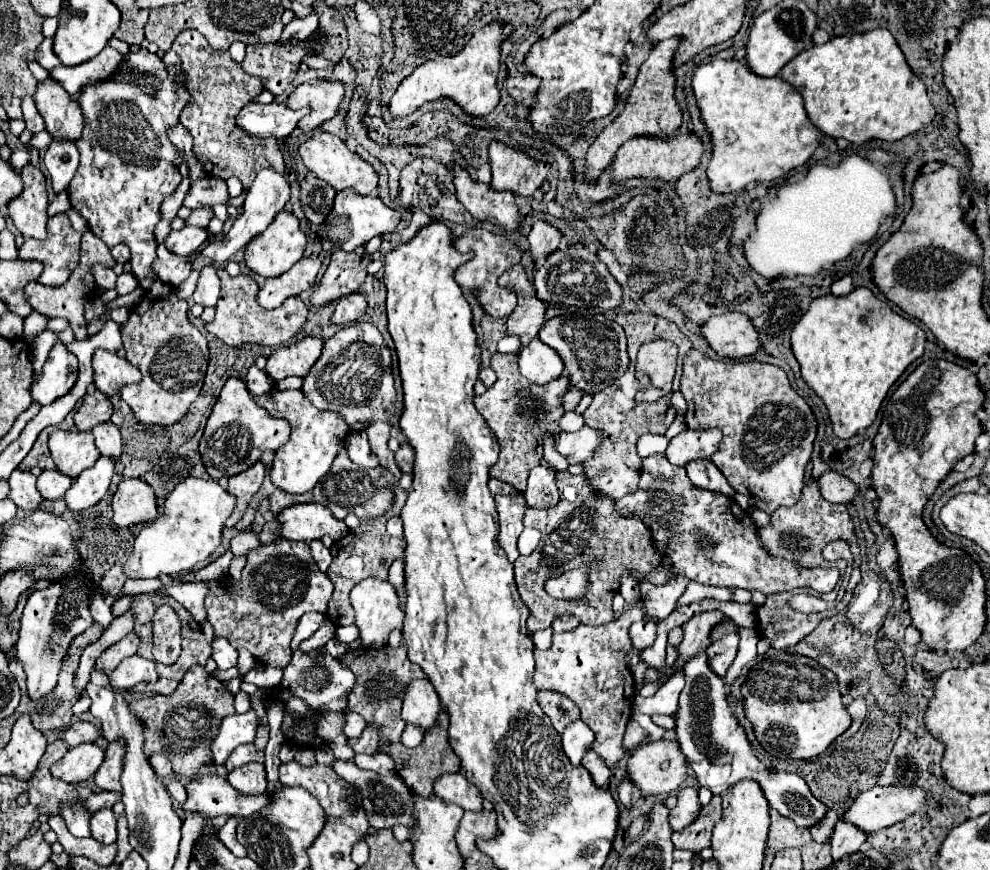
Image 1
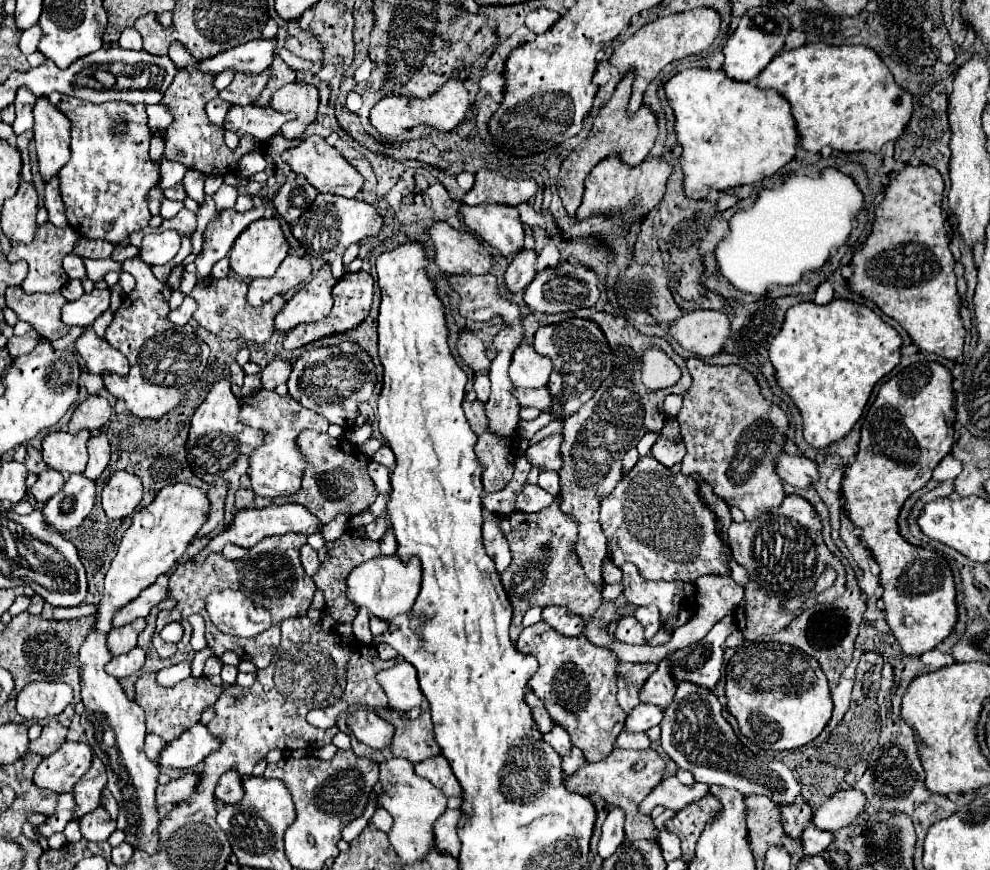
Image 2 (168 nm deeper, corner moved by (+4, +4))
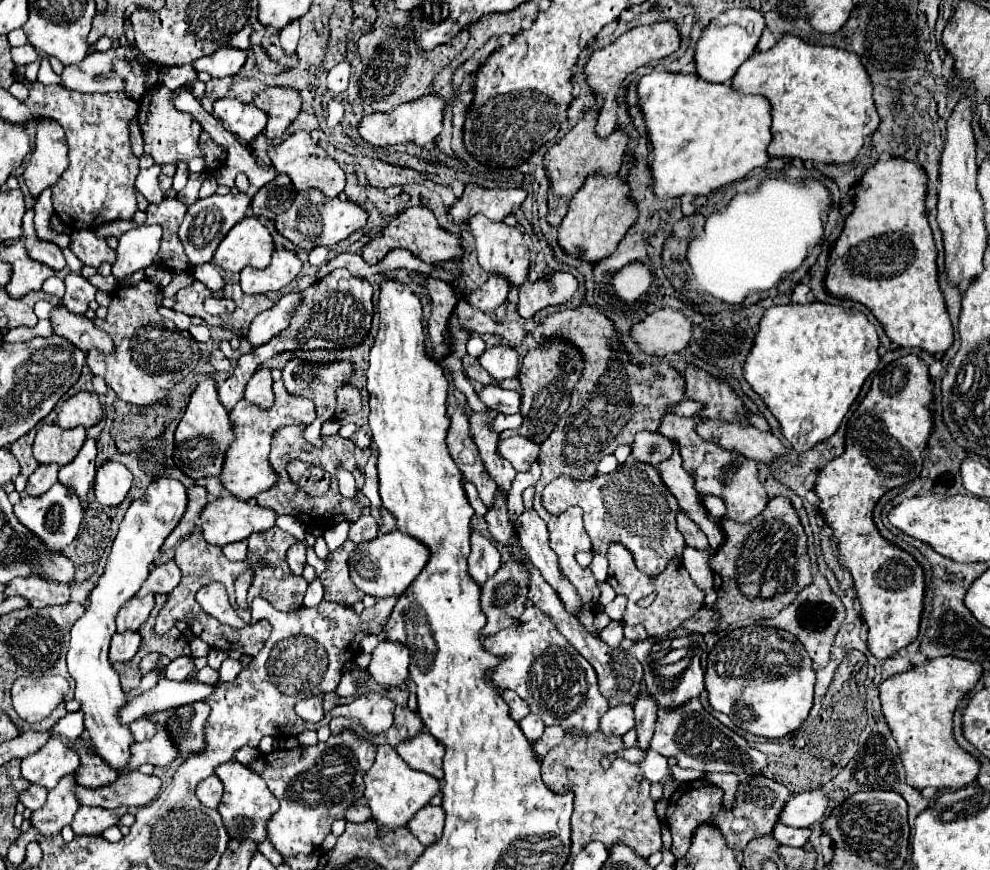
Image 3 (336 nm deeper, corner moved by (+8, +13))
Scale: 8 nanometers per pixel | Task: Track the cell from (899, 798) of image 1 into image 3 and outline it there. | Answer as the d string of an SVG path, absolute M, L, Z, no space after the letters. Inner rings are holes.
M807 791L791 797L779 813L779 823L787 827L809 827L823 821L827 809L827 795L821 791Z

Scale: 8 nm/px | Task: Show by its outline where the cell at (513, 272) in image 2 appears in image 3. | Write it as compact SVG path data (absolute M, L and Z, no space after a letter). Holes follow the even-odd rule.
M491 275L477 291L471 291L467 295L467 303L483 313L491 313L507 301L507 293L509 283L505 283L505 279L497 279L497 275Z

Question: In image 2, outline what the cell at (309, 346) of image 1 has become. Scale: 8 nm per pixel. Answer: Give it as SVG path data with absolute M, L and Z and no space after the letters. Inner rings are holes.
M273 358L261 372L261 382L265 388L273 390L277 384L287 382L291 374L291 362L289 360L281 360L281 358Z

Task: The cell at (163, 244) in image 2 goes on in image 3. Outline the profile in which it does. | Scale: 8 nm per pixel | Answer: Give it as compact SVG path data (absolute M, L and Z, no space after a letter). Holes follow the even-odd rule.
M141 225L127 231L115 249L117 259L113 263L113 277L123 281L131 277L135 271L145 269L153 263L153 257L159 251L161 243L161 227L157 225Z

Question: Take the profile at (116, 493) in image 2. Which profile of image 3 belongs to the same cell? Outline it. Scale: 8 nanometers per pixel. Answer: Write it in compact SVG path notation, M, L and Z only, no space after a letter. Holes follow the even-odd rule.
M115 461L103 463L97 469L95 485L93 485L93 491L97 487L97 501L107 507L119 505L125 499L131 487L131 481L133 481L133 475L123 463L115 463Z

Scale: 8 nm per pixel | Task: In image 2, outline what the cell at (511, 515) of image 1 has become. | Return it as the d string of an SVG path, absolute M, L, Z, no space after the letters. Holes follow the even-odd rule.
M489 512L487 518L485 518L485 524L483 524L483 540L485 540L489 556L493 556L495 564L497 564L497 572L503 572L511 564L509 544L507 544L507 538L505 538L503 530L499 528L503 518L507 518L507 516Z

